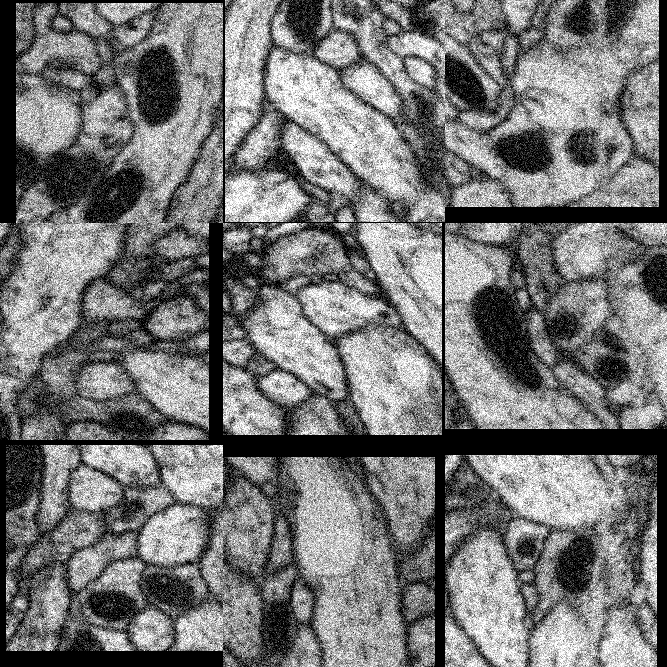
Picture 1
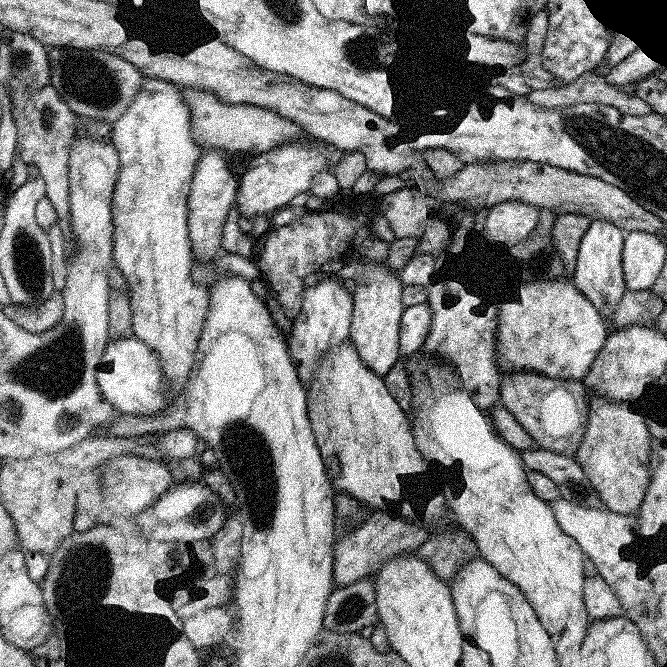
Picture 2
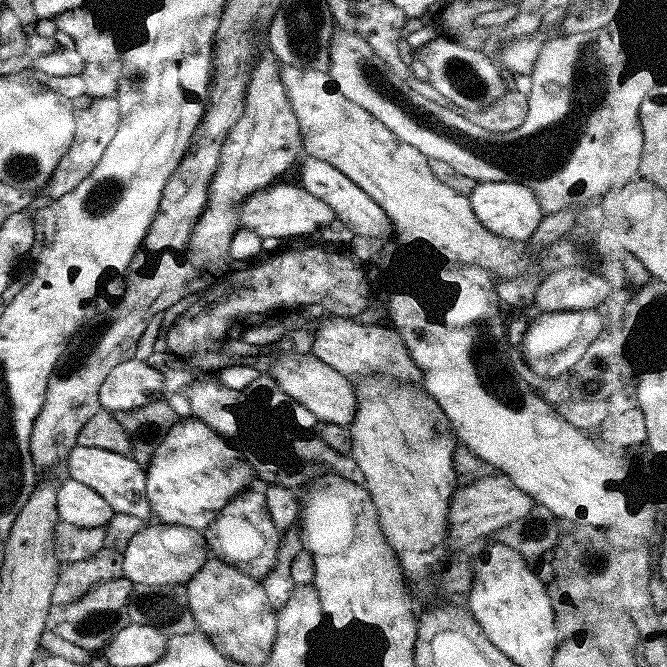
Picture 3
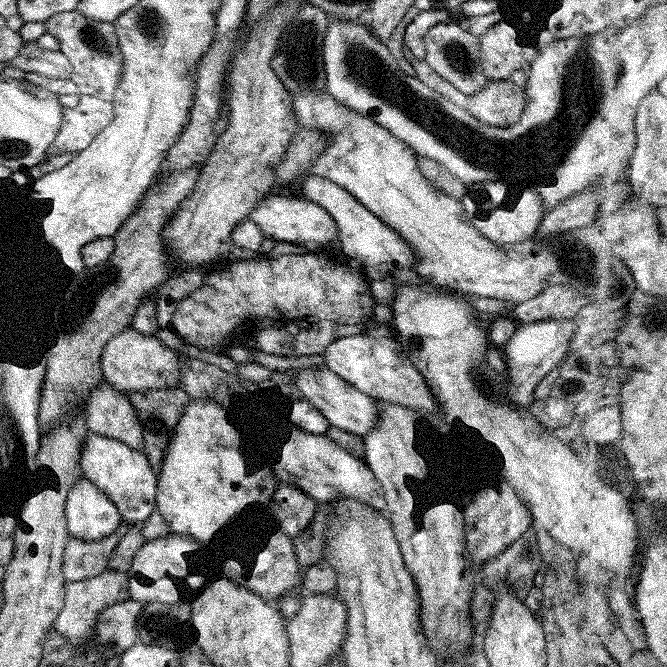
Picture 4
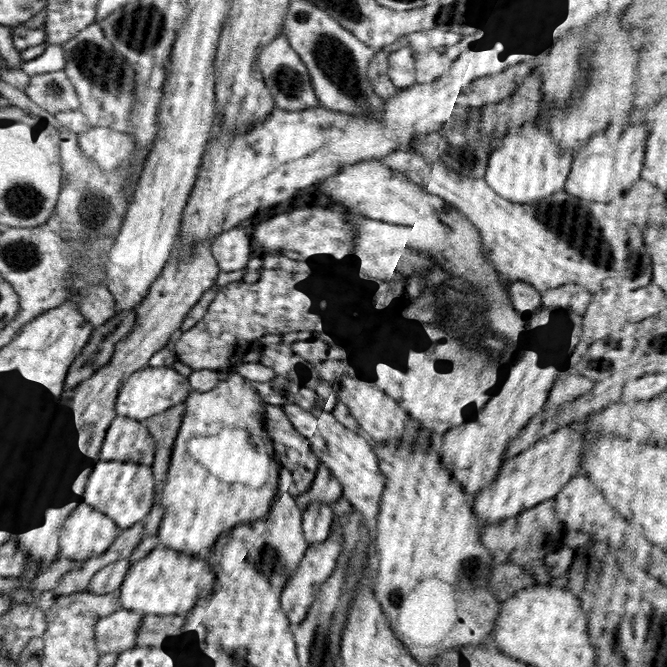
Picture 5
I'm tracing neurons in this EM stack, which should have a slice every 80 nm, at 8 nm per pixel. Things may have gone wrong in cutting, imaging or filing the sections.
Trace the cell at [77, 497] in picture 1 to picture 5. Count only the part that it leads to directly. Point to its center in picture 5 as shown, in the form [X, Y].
[81, 535]

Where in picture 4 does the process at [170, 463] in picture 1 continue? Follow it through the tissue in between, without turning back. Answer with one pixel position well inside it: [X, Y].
[211, 470]

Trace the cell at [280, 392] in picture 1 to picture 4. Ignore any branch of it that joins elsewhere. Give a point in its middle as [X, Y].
[304, 416]

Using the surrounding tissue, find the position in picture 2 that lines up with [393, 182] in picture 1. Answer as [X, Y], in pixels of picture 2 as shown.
[164, 260]

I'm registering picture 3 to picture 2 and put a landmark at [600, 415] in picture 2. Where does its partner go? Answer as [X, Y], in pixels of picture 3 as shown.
[212, 563]

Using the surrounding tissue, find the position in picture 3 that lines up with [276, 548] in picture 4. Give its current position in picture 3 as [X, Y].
[267, 536]

